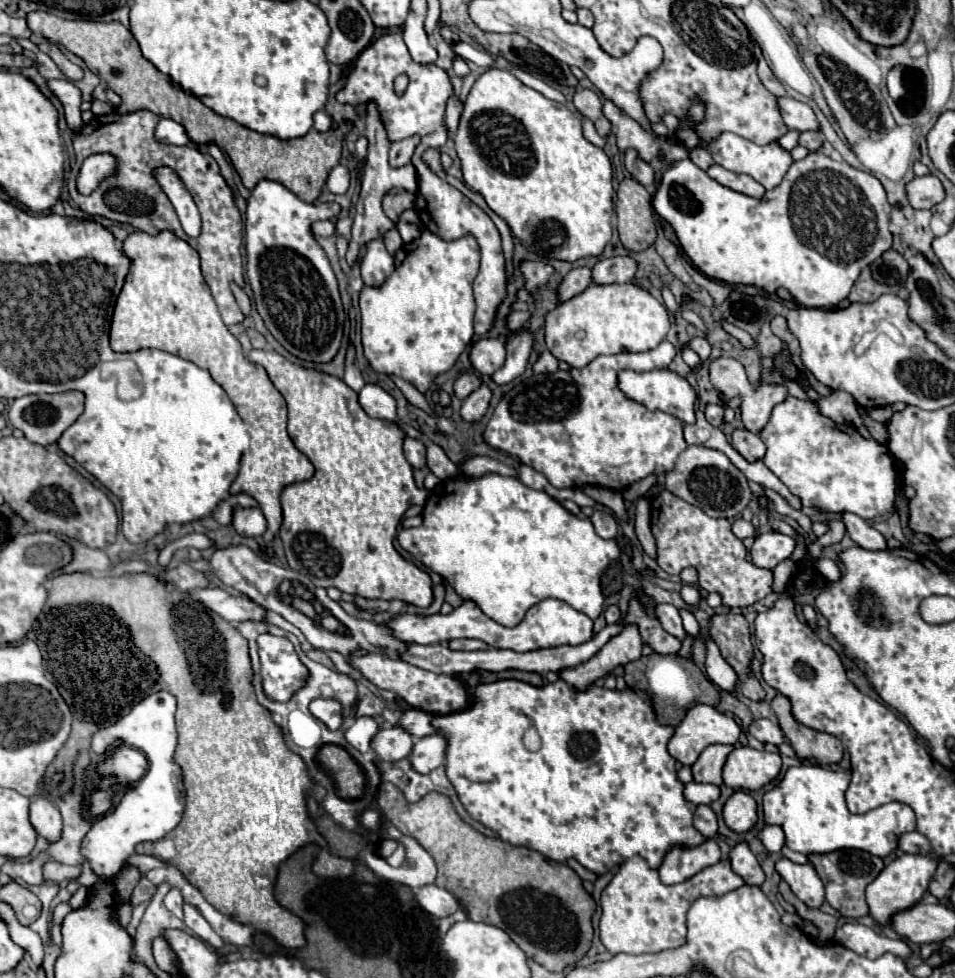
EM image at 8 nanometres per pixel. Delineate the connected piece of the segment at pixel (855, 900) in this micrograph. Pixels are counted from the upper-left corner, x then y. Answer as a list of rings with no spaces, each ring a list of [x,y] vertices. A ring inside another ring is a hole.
[[[843,849],[843,851],[835,851],[835,853],[829,853],[827,855],[829,859],[837,859],[837,867],[841,871],[841,877],[843,877],[843,883],[833,883],[827,879],[827,875],[823,873],[823,867],[819,867],[819,861],[817,857],[809,857],[809,861],[819,869],[819,875],[825,883],[825,901],[837,909],[843,917],[851,917],[851,919],[859,919],[859,917],[865,917],[869,913],[867,909],[867,903],[865,903],[865,887],[883,871],[885,863],[881,857],[875,857],[867,851],[859,851],[859,849]]]

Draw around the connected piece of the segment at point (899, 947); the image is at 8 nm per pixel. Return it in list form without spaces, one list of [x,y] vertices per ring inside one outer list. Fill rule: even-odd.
[[[845,923],[835,931],[835,941],[843,947],[863,955],[863,957],[881,957],[883,953],[895,953],[903,961],[907,961],[913,951],[901,939],[889,939],[885,935],[875,933],[873,929],[859,923]]]

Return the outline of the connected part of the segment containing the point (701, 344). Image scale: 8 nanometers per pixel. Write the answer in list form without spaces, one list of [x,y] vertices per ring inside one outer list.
[[[695,337],[689,345],[691,345],[691,349],[701,357],[701,361],[707,361],[707,359],[709,359],[709,355],[711,355],[711,345],[709,345],[709,341],[707,341],[705,337]]]

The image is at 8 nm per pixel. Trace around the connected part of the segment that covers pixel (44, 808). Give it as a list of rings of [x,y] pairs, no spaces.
[[[37,797],[31,803],[31,825],[47,841],[57,841],[61,835],[61,813],[45,797]]]

